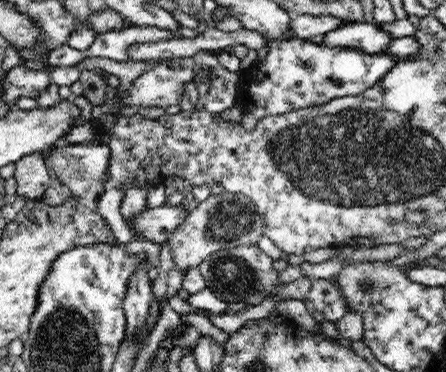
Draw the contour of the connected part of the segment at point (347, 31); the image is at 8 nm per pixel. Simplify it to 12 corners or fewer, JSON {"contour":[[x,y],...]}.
{"contour":[[371,23],[324,34],[323,46],[381,54],[391,37]]}

